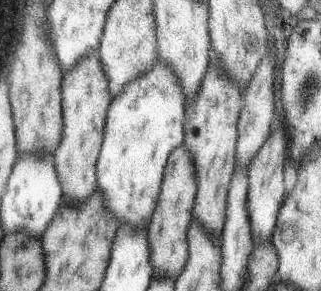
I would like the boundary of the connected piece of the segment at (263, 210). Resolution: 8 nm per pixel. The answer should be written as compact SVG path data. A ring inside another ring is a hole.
M282 132L272 134L264 146L258 150L258 154L253 158L253 162L248 166L248 196L246 199L246 210L252 228L254 242L260 243L264 240L271 240L273 230L277 221L277 214L285 201L284 193L284 163L288 157L290 142L284 142Z

